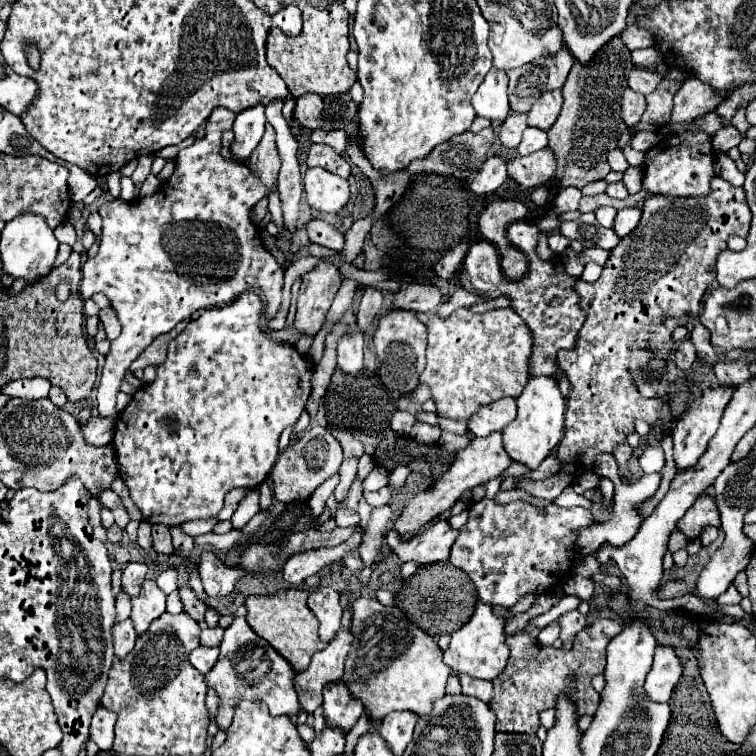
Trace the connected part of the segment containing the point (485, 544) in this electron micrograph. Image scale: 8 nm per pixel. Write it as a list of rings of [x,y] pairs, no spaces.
[[[482,498],[470,506],[468,522],[460,528],[448,562],[470,576],[482,602],[512,608],[526,594],[542,594],[562,582],[572,566],[574,534],[590,522],[594,518],[586,508],[534,506],[522,500],[498,504],[494,498]]]

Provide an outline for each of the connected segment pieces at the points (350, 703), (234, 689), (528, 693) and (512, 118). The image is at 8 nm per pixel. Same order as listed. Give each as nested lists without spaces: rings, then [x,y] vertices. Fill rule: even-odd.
[[[336,682],[336,686],[328,686],[326,690],[328,692],[324,692],[322,702],[324,720],[328,726],[340,728],[344,734],[348,734],[364,712],[362,704],[354,702],[354,698],[346,694],[346,686],[342,686],[342,682]]]
[[[236,616],[232,624],[224,630],[224,638],[220,648],[218,662],[214,668],[206,674],[206,684],[208,688],[216,690],[220,702],[218,702],[218,712],[216,712],[216,726],[220,730],[226,730],[232,722],[232,708],[240,700],[248,702],[262,702],[268,706],[270,716],[288,716],[292,722],[296,720],[300,712],[300,702],[298,694],[294,690],[294,668],[280,656],[276,650],[262,640],[246,622],[244,616]]]
[[[596,620],[592,626],[576,634],[576,642],[566,650],[554,646],[540,646],[526,630],[520,630],[506,638],[510,646],[510,658],[506,668],[492,680],[494,694],[488,702],[490,710],[496,714],[496,732],[518,732],[518,734],[536,734],[540,728],[540,712],[554,708],[556,698],[562,692],[568,692],[576,704],[578,716],[592,716],[598,708],[600,694],[590,686],[592,676],[602,674],[606,666],[606,646],[622,630],[622,624],[616,620]],[[574,678],[576,688],[570,692],[566,682]]]
[[[510,114],[506,118],[506,122],[500,126],[498,138],[500,138],[502,146],[516,148],[520,144],[520,140],[522,140],[522,132],[524,132],[526,126],[528,126],[526,124],[526,114]]]

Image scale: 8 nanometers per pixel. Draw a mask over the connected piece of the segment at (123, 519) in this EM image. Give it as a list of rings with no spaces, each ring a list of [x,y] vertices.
[[[104,490],[104,492],[98,496],[98,502],[114,514],[116,524],[124,530],[124,528],[126,528],[126,524],[130,522],[130,518],[128,518],[126,506],[124,506],[124,504],[122,504],[122,500],[118,498],[118,494],[116,494],[116,492],[112,492],[112,490]]]

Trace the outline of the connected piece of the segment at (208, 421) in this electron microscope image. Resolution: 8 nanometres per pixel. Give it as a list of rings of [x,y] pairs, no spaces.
[[[254,290],[244,292],[240,296],[240,300],[236,300],[230,306],[204,310],[196,320],[190,320],[188,326],[170,342],[168,358],[166,358],[166,362],[162,362],[156,368],[154,384],[144,384],[134,394],[128,408],[118,414],[116,432],[114,432],[114,440],[112,440],[112,444],[116,448],[116,456],[118,456],[118,472],[120,472],[120,478],[124,480],[124,484],[128,486],[130,496],[132,496],[134,504],[140,508],[146,522],[164,524],[164,526],[180,526],[190,520],[212,518],[218,514],[218,510],[222,510],[224,496],[232,488],[258,488],[266,480],[266,476],[270,474],[270,470],[276,462],[276,456],[278,456],[278,438],[280,438],[282,430],[286,426],[294,426],[294,422],[298,420],[298,416],[306,408],[306,402],[310,396],[312,362],[308,358],[304,358],[302,354],[298,354],[298,350],[294,346],[278,344],[278,342],[270,340],[260,330],[260,322],[262,322],[262,302]]]

